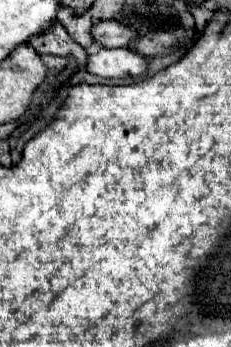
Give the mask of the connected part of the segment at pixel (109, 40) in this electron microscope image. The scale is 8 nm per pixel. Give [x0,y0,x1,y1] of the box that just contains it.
[92,22,140,46]

